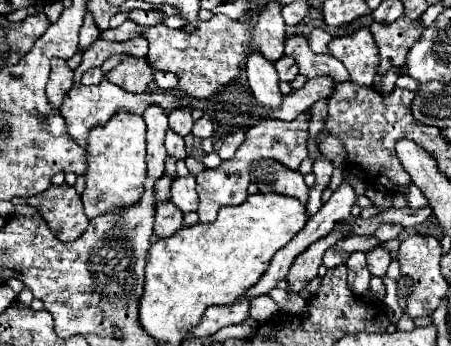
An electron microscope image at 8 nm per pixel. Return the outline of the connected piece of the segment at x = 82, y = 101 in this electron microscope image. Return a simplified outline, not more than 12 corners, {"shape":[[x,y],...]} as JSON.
{"shape":[[103,78],[71,88],[61,104],[67,130],[87,148],[89,132],[119,110],[143,112],[159,102],[171,112],[177,96],[129,94]]}

